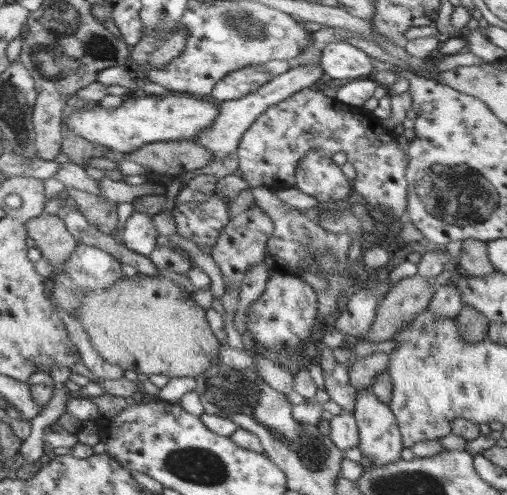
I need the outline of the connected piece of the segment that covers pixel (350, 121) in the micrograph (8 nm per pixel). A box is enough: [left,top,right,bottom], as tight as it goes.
[236,89,408,221]

